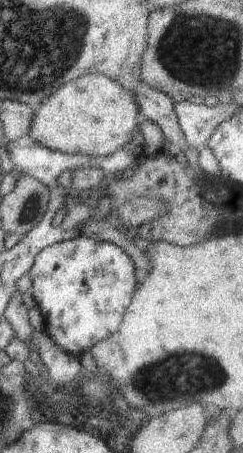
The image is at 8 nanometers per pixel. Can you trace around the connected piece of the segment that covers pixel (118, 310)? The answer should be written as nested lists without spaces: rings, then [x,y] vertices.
[[[83,234],[40,250],[28,274],[33,298],[44,317],[44,332],[63,352],[78,359],[97,342],[119,330],[138,283],[138,271],[125,251],[111,242],[96,241]]]

